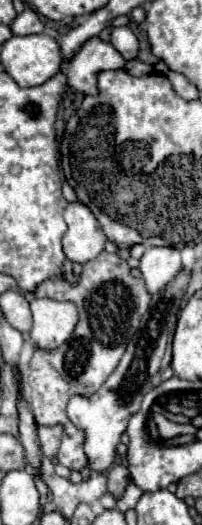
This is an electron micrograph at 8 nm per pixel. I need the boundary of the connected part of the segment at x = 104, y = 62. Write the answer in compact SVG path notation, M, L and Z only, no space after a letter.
M92 38L70 62L62 64L62 72L68 76L70 88L82 94L96 94L98 74L102 70L120 70L124 64L126 60L110 42Z

